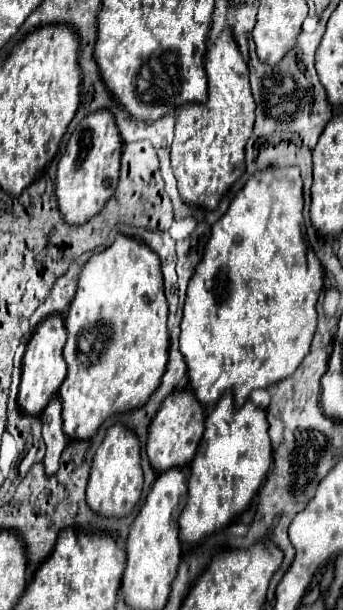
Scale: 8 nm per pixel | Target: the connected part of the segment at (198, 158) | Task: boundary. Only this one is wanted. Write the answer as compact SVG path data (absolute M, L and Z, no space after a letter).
M224 29L212 43L212 47L206 53L204 67L208 75L208 101L203 104L188 103L176 111L176 133L170 147L170 159L174 177L178 179L178 191L184 203L188 203L190 207L202 207L206 211L212 211L218 207L222 193L246 171L244 147L254 127L254 99L248 83L248 65L242 59L242 53L230 29Z

